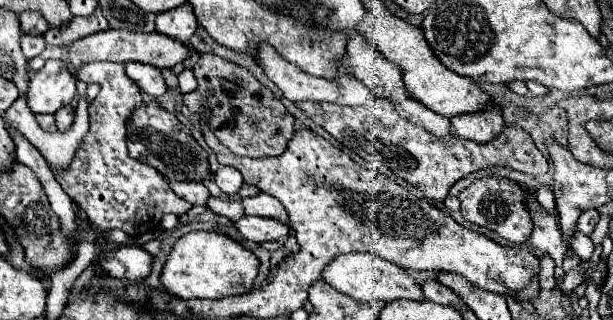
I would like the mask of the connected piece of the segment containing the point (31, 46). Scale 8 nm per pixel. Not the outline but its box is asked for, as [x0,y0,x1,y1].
[21,35,45,59]

